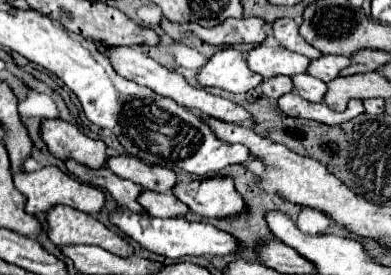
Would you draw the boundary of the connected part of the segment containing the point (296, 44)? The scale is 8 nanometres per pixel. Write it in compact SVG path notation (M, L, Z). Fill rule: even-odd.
M276 19L272 23L272 35L282 47L296 51L300 55L306 55L310 59L322 55L318 49L314 49L312 45L302 41L302 37L298 37L298 23L294 23L292 19Z

